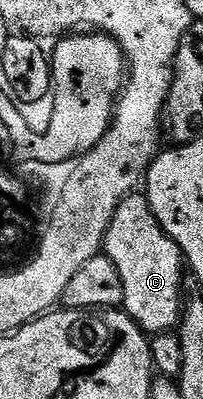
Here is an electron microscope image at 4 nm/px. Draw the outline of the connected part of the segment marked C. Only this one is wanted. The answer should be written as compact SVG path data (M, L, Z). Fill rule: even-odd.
M127 194L118 205L106 230L104 254L116 265L124 285L121 310L147 336L153 337L174 331L182 317L184 256L176 241L169 239L156 221L145 194L134 194Z

